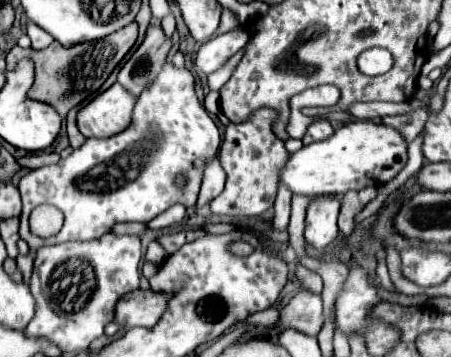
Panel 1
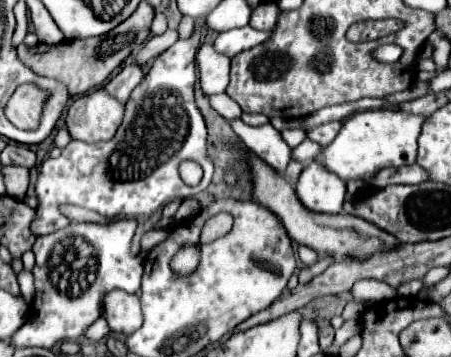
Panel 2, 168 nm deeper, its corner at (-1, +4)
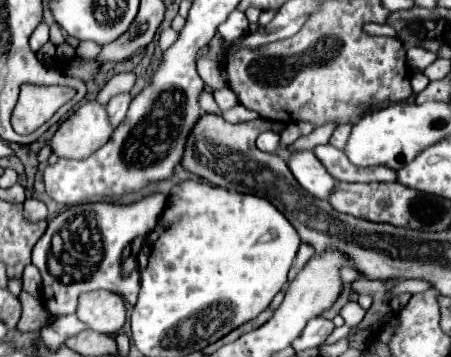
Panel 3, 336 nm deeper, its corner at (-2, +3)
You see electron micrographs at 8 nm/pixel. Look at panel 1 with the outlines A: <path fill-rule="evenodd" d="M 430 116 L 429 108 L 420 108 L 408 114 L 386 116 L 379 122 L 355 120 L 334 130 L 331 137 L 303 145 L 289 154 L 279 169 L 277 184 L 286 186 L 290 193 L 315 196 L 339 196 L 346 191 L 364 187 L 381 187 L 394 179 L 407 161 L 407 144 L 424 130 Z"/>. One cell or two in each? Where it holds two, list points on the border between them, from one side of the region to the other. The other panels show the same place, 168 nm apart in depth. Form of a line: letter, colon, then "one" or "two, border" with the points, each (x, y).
A: two, border (379, 121), (394, 128), (406, 144)

